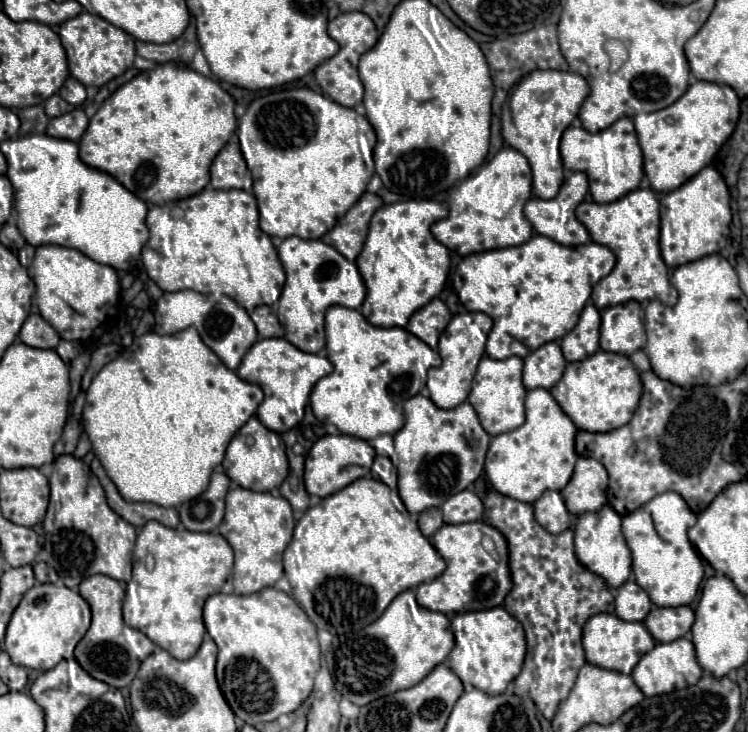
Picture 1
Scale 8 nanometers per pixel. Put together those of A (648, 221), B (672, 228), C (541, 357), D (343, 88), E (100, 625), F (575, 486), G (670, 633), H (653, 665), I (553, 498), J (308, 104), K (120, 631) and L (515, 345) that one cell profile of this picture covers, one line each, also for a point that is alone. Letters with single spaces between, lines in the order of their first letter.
A
B
C
D
E K
F
G
H
I
J
L

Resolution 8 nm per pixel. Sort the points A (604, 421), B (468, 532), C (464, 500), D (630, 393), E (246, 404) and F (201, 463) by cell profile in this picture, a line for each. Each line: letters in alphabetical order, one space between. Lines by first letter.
A D
B
C
E F

